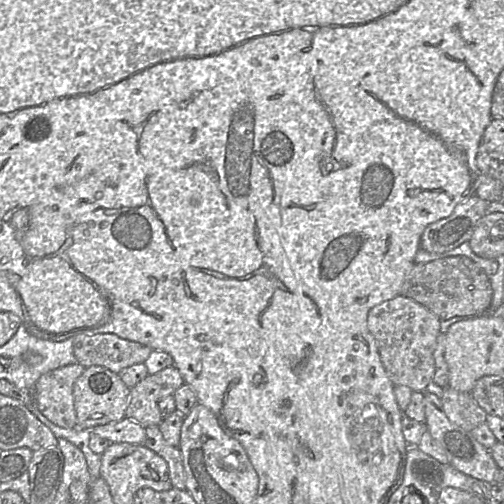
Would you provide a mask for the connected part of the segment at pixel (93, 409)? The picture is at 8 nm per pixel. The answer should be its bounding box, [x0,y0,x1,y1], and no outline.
[73,366,131,430]

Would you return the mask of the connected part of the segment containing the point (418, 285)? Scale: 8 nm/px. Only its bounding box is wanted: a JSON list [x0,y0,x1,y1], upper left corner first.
[401,256,493,320]

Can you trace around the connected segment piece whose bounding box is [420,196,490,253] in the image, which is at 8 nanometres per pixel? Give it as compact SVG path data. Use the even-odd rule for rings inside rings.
M477 196L458 204L451 215L424 229L420 248L427 252L443 253L468 242L479 220L488 214L489 204Z

